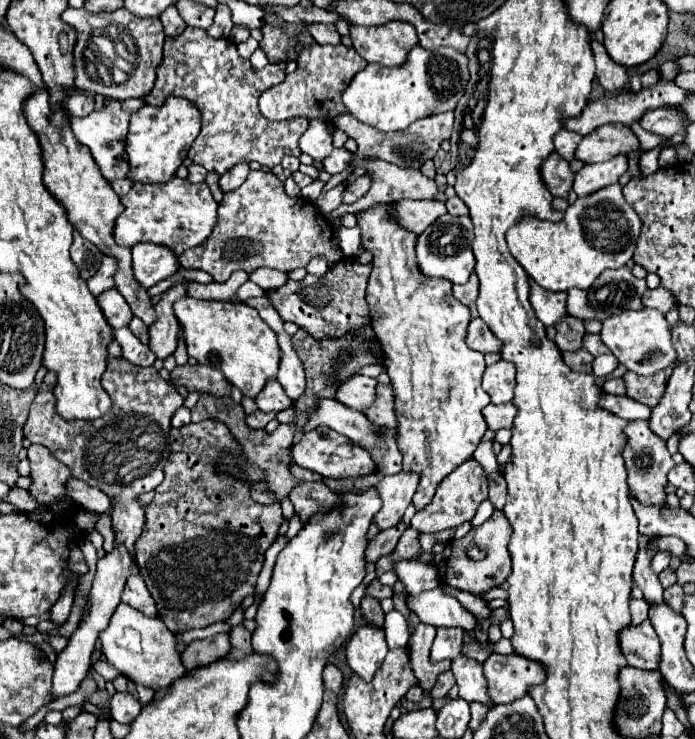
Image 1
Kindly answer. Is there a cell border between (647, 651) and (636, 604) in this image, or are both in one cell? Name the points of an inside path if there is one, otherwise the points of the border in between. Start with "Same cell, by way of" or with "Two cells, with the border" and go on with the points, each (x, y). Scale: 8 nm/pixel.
Two cells, with the border (632, 624), (634, 626), (639, 626), (642, 625), (646, 620), (648, 620)

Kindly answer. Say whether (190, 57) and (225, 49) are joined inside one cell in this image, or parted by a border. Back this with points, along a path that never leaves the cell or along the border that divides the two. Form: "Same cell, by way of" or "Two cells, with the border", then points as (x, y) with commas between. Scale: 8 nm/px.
Same cell, by way of (206, 55)

